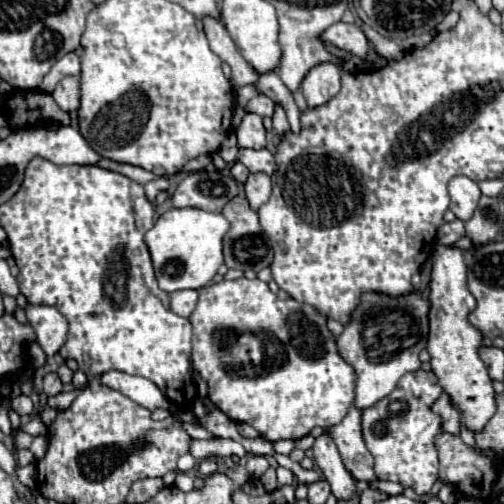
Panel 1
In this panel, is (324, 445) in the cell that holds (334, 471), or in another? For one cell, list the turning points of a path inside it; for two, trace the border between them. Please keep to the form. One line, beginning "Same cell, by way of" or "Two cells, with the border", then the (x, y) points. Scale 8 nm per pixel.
Same cell, by way of (326, 452)

